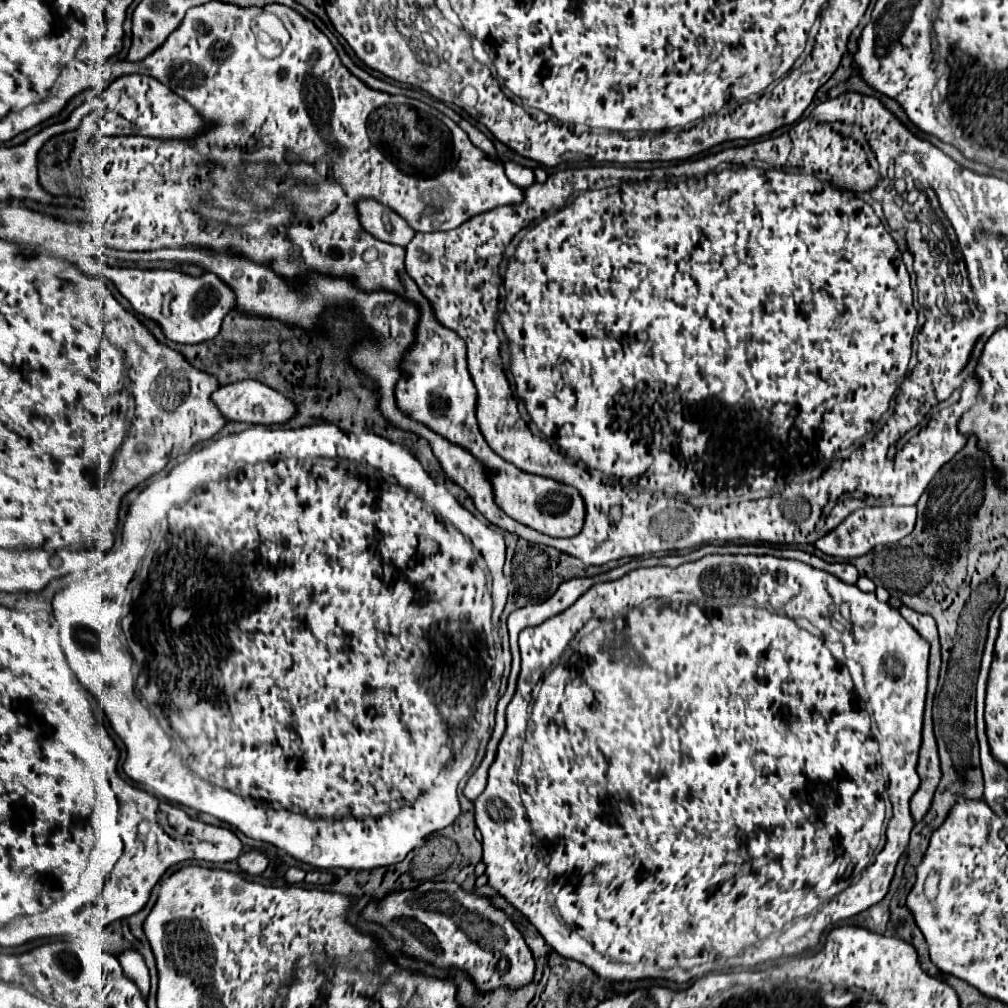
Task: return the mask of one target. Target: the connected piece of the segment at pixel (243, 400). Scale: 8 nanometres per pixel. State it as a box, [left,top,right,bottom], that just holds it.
[211,380,295,424]

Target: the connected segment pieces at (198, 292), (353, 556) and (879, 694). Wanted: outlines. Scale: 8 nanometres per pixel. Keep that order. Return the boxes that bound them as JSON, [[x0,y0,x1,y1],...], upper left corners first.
[[93,260,233,344],[53,422,503,870],[475,554,929,985]]

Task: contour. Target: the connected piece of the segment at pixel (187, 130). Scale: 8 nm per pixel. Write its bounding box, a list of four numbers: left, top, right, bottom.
[97,74,203,138]

